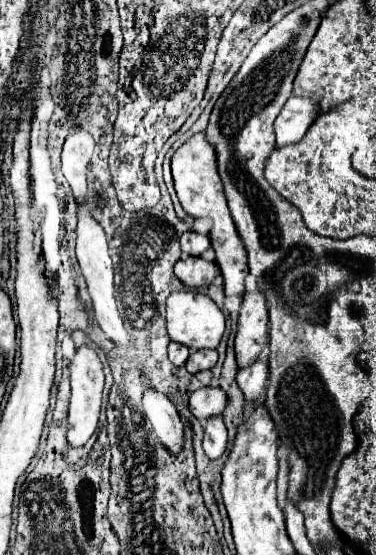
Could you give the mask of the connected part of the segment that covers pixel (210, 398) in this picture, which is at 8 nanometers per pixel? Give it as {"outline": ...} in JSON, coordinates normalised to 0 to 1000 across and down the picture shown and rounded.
{"outline":[[[532,699],[505,714],[505,746],[543,760],[553,753],[585,750],[601,735],[601,710],[585,699]]]}

